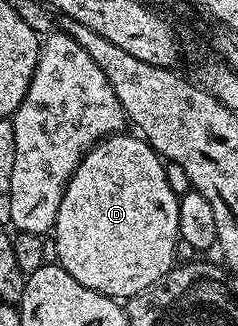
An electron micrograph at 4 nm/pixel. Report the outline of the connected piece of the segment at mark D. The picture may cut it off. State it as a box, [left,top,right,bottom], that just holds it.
[52,134,180,298]

